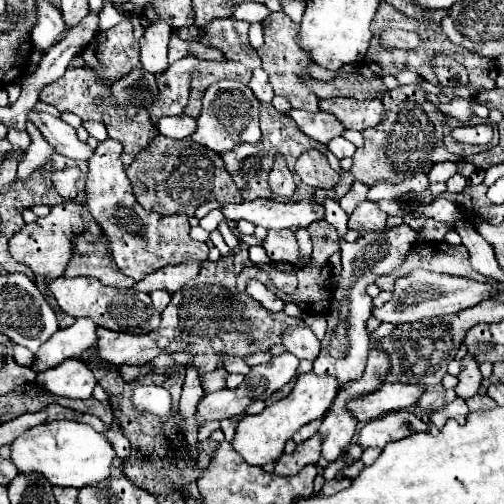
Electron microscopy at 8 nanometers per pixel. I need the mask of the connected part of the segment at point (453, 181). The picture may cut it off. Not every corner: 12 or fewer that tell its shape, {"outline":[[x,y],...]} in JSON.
{"outline":[[453,175],[447,181],[449,193],[463,193],[467,179],[463,175]]}

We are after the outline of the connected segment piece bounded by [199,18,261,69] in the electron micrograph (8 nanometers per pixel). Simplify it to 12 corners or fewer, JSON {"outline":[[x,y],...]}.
{"outline":[[213,19],[199,30],[203,45],[249,69],[261,67],[247,39],[249,23]]}

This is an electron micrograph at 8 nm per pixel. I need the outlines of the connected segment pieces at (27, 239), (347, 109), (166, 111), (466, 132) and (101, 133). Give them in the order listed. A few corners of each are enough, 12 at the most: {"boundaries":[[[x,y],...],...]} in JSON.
{"boundaries":[[[81,203],[53,207],[9,243],[45,297],[85,231]],[[335,97],[319,109],[337,115],[347,129],[377,127],[385,117],[381,99]],[[187,55],[155,75],[161,95],[149,109],[159,117],[181,115],[199,57]],[[465,125],[451,133],[461,143],[489,145],[491,125]],[[85,121],[87,133],[97,141],[107,139],[107,129],[99,121]]]}

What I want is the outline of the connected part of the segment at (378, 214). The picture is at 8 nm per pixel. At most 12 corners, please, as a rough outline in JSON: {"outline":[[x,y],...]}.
{"outline":[[365,201],[349,215],[349,229],[361,233],[385,227],[387,213]]}

